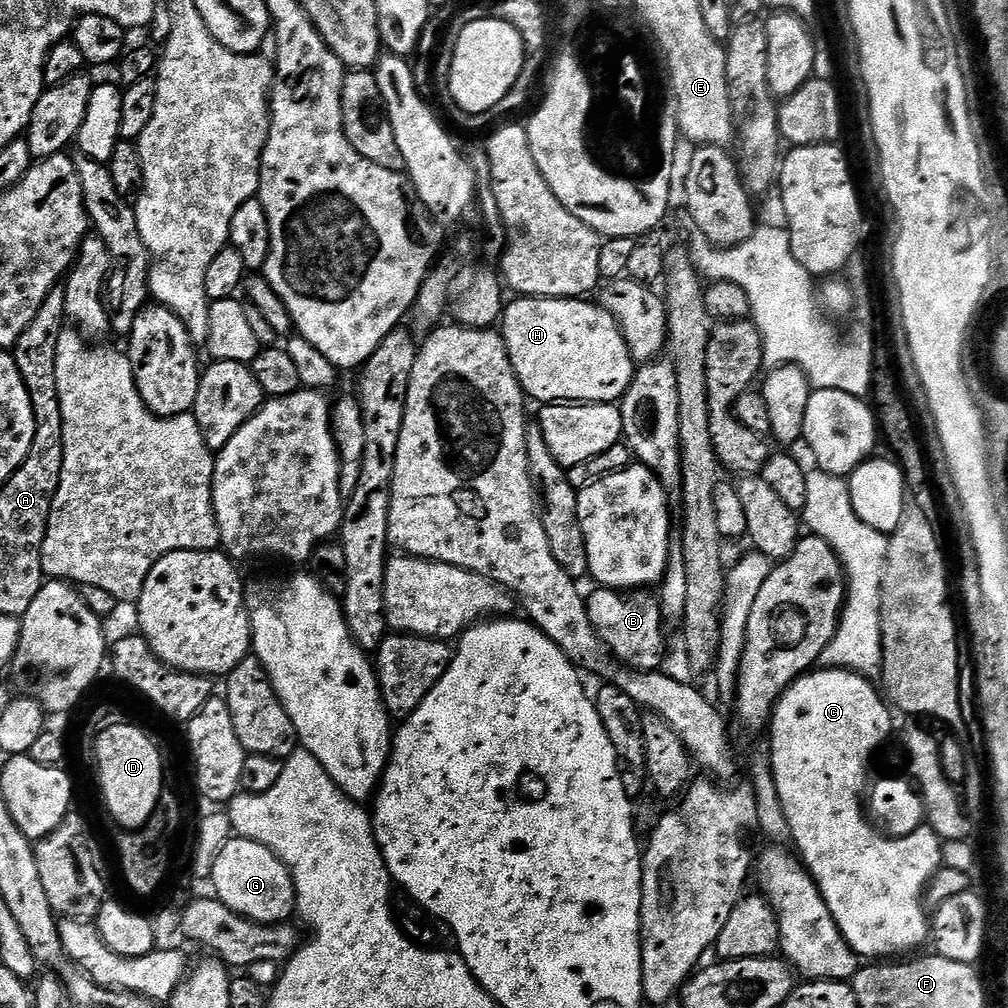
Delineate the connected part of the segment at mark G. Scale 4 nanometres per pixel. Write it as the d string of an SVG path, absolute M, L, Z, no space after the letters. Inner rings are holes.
M231 838L221 846L212 866L210 884L216 887L215 899L230 906L230 910L234 910L239 916L245 916L247 920L257 920L260 924L279 924L287 921L288 915L290 917L293 915L296 907L296 891L292 885L292 875L288 873L288 868L264 844L253 840Z

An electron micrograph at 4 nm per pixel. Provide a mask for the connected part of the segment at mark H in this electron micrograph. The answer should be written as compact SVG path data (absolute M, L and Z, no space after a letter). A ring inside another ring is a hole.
M516 298L502 313L502 335L514 374L525 397L539 402L583 402L611 404L626 394L637 370L630 350L620 333L620 322L599 303L588 298Z

